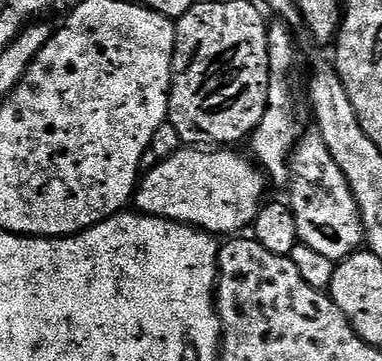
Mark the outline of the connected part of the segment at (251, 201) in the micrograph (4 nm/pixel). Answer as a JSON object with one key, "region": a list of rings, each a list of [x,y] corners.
{"region":[[[181,147],[171,158],[158,160],[152,170],[140,177],[135,193],[136,211],[188,224],[221,238],[244,233],[241,231],[252,225],[263,207],[267,185],[266,173],[245,156],[240,156],[237,150]]]}

